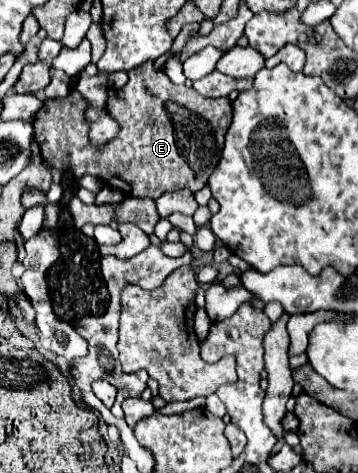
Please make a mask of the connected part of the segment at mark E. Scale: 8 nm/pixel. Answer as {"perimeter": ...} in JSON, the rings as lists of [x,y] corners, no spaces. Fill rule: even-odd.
{"perimeter":[[[148,60],[142,66],[128,72],[128,82],[122,88],[108,88],[108,100],[106,100],[106,112],[120,124],[118,136],[112,138],[108,144],[92,144],[88,136],[88,118],[84,112],[88,110],[88,102],[78,96],[70,94],[68,98],[60,100],[46,100],[44,108],[38,112],[38,122],[34,120],[34,136],[42,146],[42,156],[46,162],[50,162],[56,168],[56,162],[60,162],[60,168],[64,172],[72,172],[76,180],[80,180],[86,174],[92,174],[100,178],[104,184],[122,190],[126,196],[134,198],[152,198],[158,200],[164,192],[178,192],[180,188],[188,188],[192,192],[198,192],[206,186],[208,176],[216,168],[226,130],[232,122],[232,102],[228,98],[204,98],[194,88],[180,86],[176,88],[170,78],[164,74],[164,70],[154,68],[154,62]],[[186,158],[194,158],[194,170],[186,162]]]}

